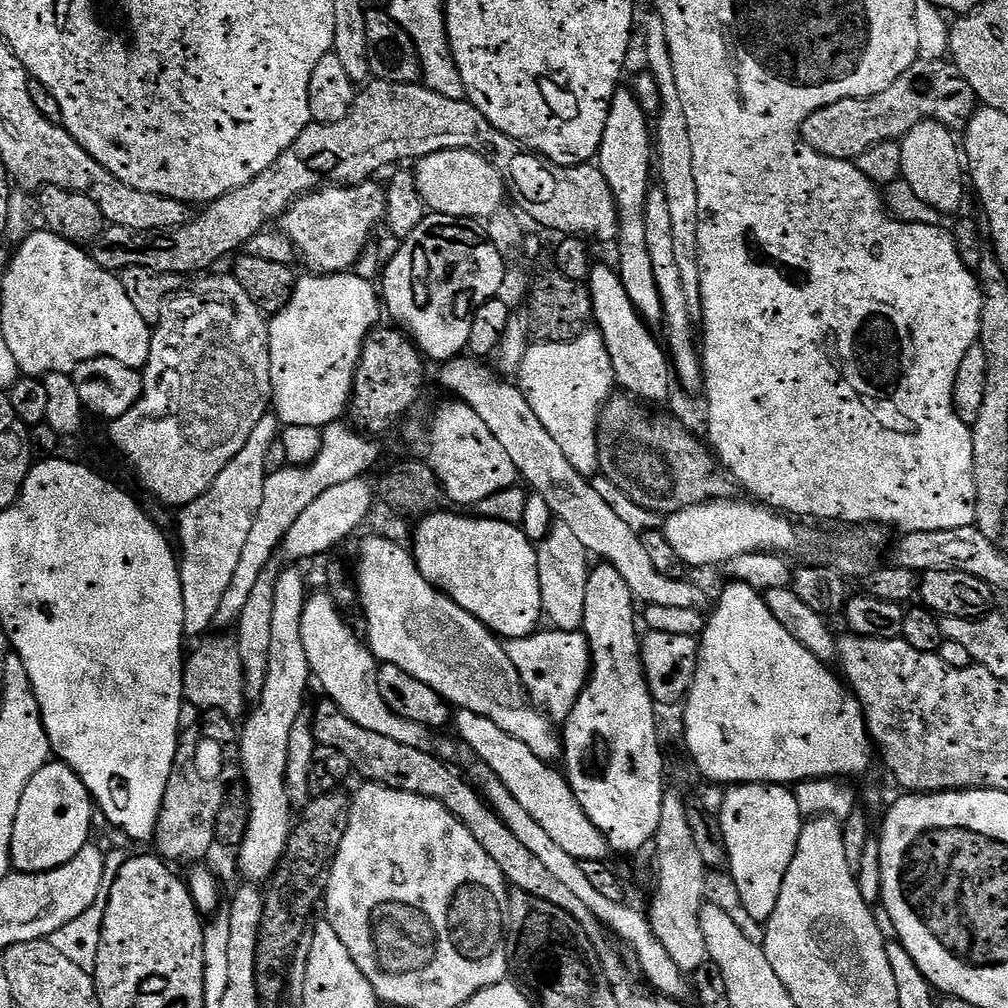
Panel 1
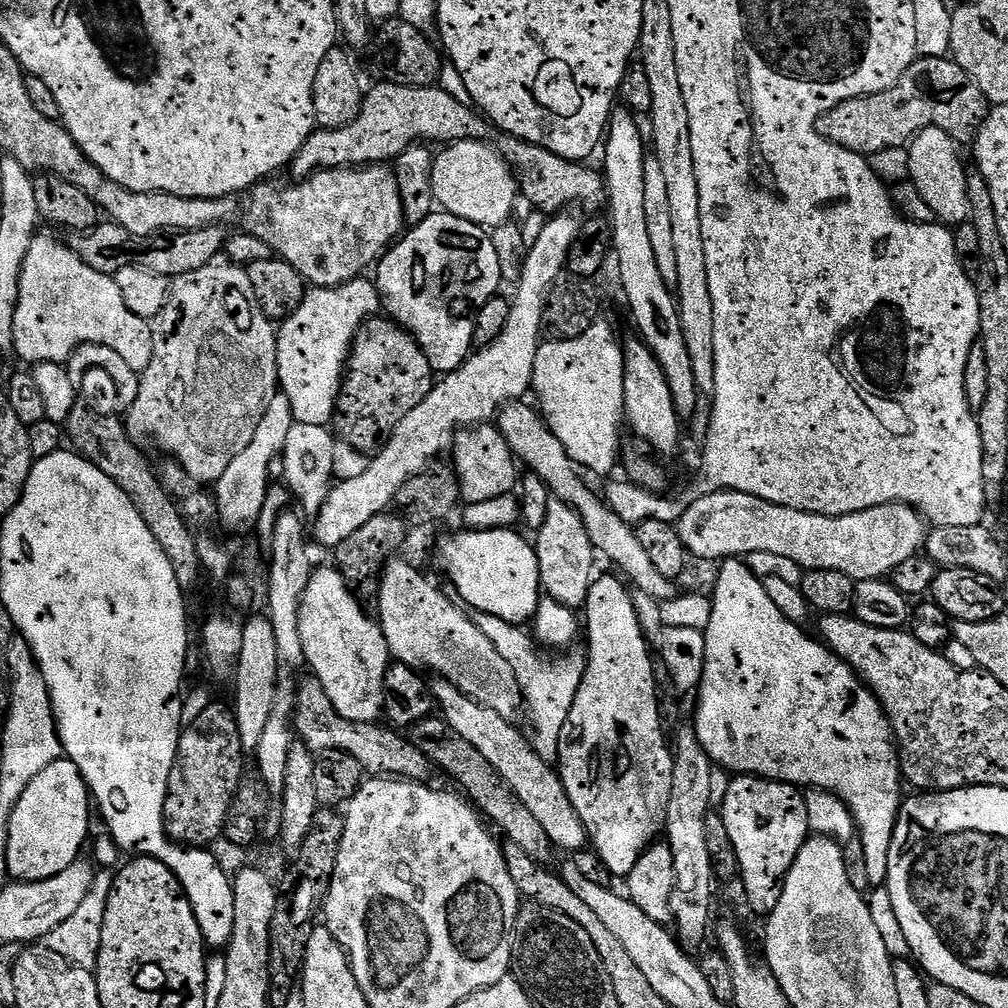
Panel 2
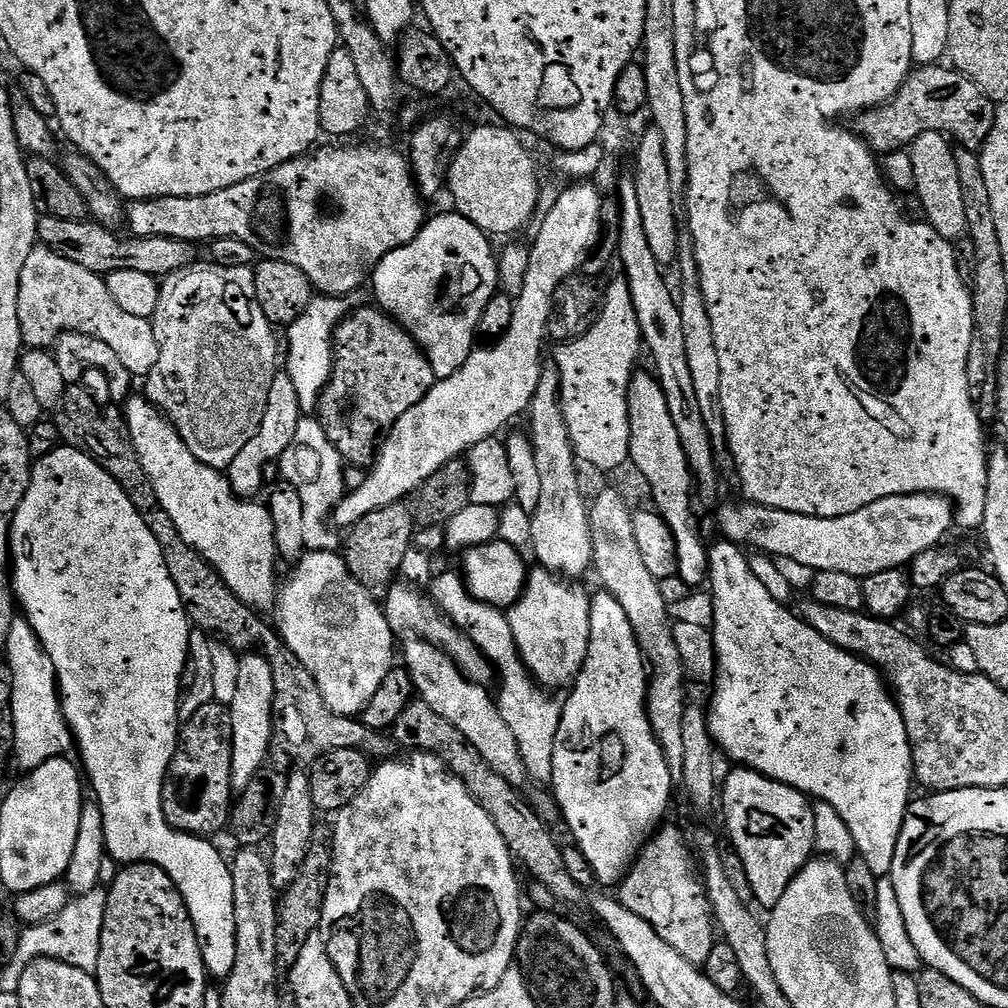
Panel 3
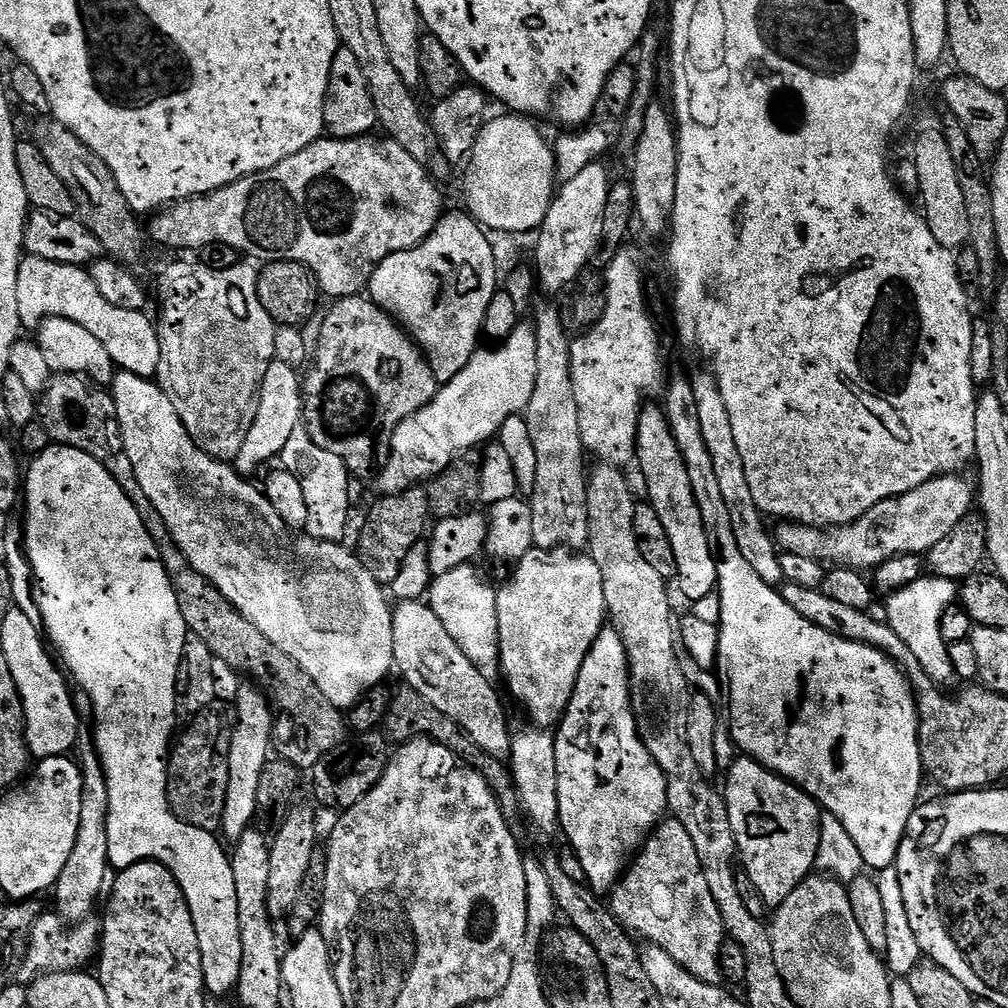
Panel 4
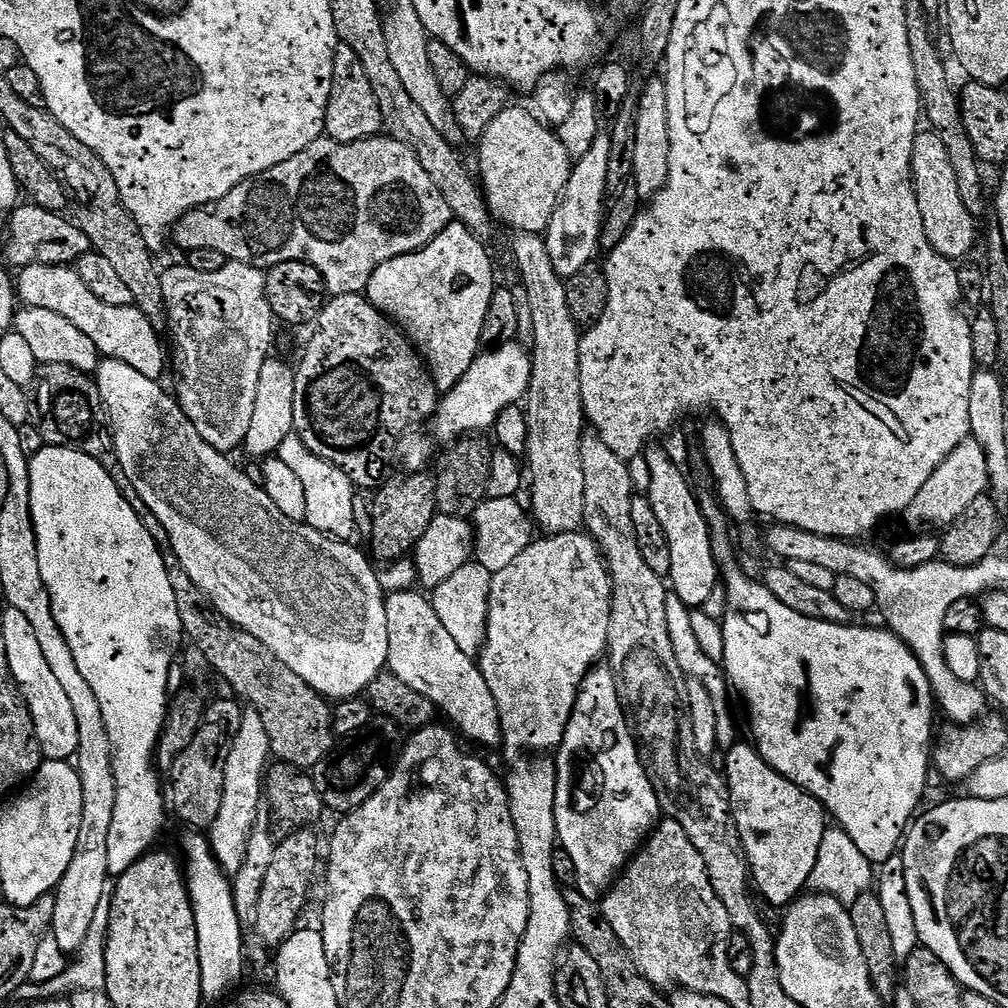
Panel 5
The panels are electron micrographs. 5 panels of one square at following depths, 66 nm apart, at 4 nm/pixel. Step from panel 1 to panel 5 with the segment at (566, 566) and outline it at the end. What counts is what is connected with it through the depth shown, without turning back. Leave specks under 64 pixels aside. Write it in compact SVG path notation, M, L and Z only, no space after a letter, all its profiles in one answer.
M522 232L515 239L512 256L520 271L519 283L530 298L534 318L534 342L530 347L532 377L526 397L526 461L532 467L530 515L541 533L557 536L584 528L586 474L582 470L582 437L586 432L586 417L580 381L582 332L570 314L565 277L554 270L543 235Z

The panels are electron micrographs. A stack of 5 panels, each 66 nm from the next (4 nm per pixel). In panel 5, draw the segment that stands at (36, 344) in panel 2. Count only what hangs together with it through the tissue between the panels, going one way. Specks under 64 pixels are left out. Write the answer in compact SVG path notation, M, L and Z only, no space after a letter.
M62 264L26 266L19 269L16 290L21 305L54 310L54 314L70 318L70 322L74 322L74 326L78 326L78 330L82 330L90 342L94 342L101 357L126 362L126 366L134 366L138 374L146 374L146 378L151 380L163 377L166 348L160 345L161 333L157 332L148 316L134 306L106 306L102 298L94 298L94 294L90 294L90 286L78 278L75 267Z

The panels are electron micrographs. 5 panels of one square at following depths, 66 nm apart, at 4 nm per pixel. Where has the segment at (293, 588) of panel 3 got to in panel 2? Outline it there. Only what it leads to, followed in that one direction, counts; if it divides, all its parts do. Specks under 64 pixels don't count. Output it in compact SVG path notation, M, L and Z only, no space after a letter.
M317 567L302 594L298 630L307 667L312 667L311 675L325 688L334 710L352 722L375 724L384 711L384 675L390 663L390 653L379 623L373 617L371 620L356 600L360 601L335 567Z

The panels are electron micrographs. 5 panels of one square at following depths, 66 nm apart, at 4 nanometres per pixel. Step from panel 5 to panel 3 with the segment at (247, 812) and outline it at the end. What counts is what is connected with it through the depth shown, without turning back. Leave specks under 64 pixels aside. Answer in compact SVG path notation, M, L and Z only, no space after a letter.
M247 652L240 656L237 691L229 704L233 737L232 750L232 787L237 793L244 792L246 786L265 767L264 759L268 756L270 742L275 733L274 676L267 659L259 652Z

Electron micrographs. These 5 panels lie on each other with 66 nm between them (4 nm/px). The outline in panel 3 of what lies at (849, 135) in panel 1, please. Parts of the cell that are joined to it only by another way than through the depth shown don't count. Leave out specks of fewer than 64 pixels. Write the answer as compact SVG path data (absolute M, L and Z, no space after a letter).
M951 66L917 67L891 100L855 117L854 131L873 153L887 154L911 146L924 132L942 132L959 147L979 153L994 130L996 104L969 76Z

